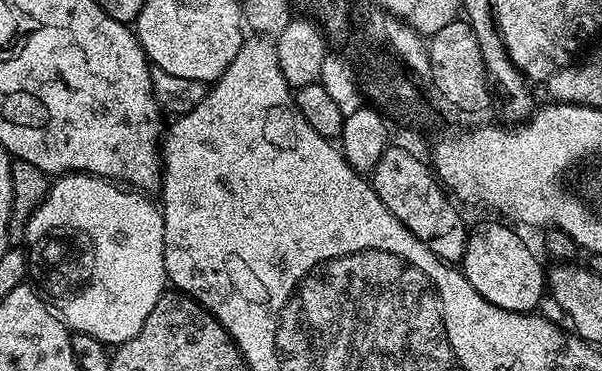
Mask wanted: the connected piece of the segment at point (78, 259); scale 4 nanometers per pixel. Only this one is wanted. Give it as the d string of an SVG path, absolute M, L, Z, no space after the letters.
M69 173L61 175L49 186L42 205L30 217L28 228L24 234L26 244L27 270L34 280L35 286L42 292L43 298L54 308L57 315L64 320L66 326L75 333L90 333L90 337L98 337L105 345L119 345L130 341L142 329L146 317L150 317L150 309L158 305L158 297L162 297L168 283L168 274L164 268L164 216L161 208L151 203L147 194L129 189L111 179L101 179L99 175Z

